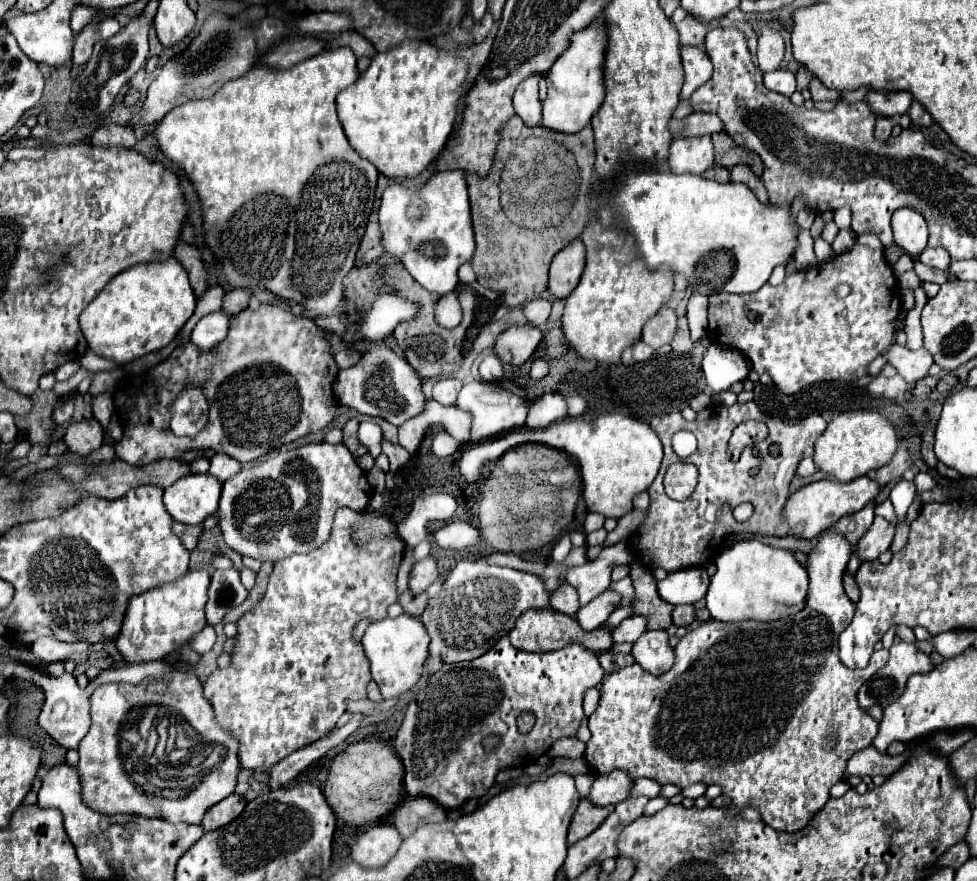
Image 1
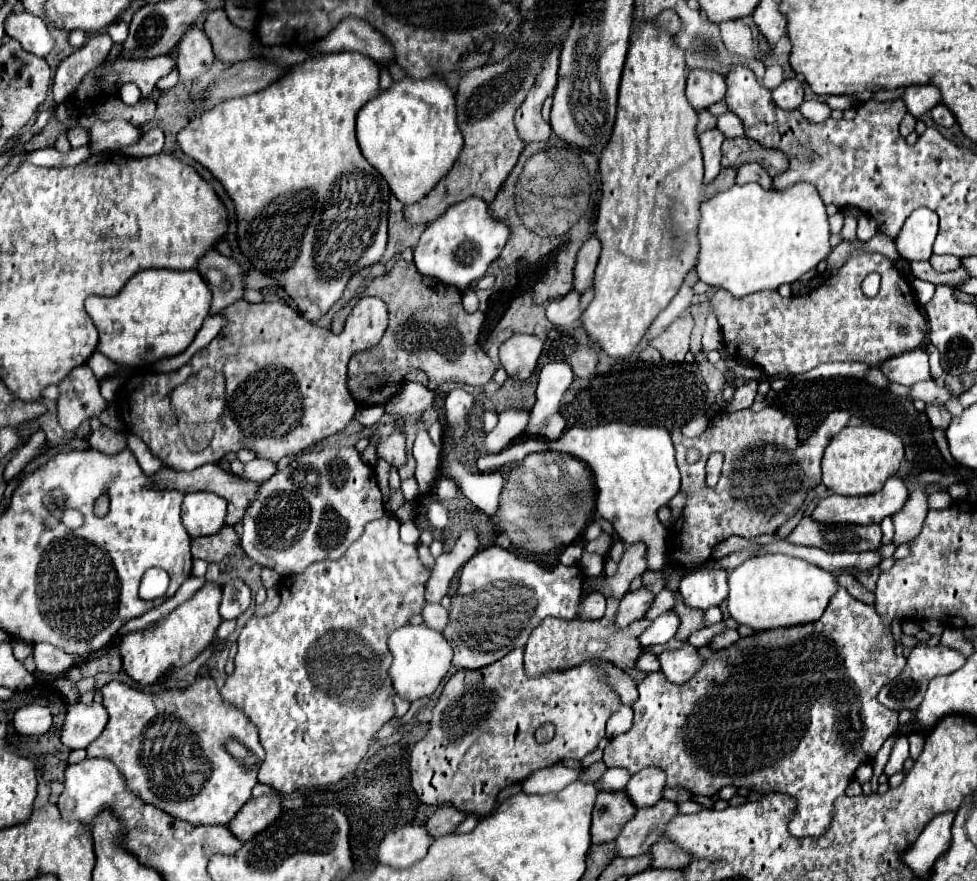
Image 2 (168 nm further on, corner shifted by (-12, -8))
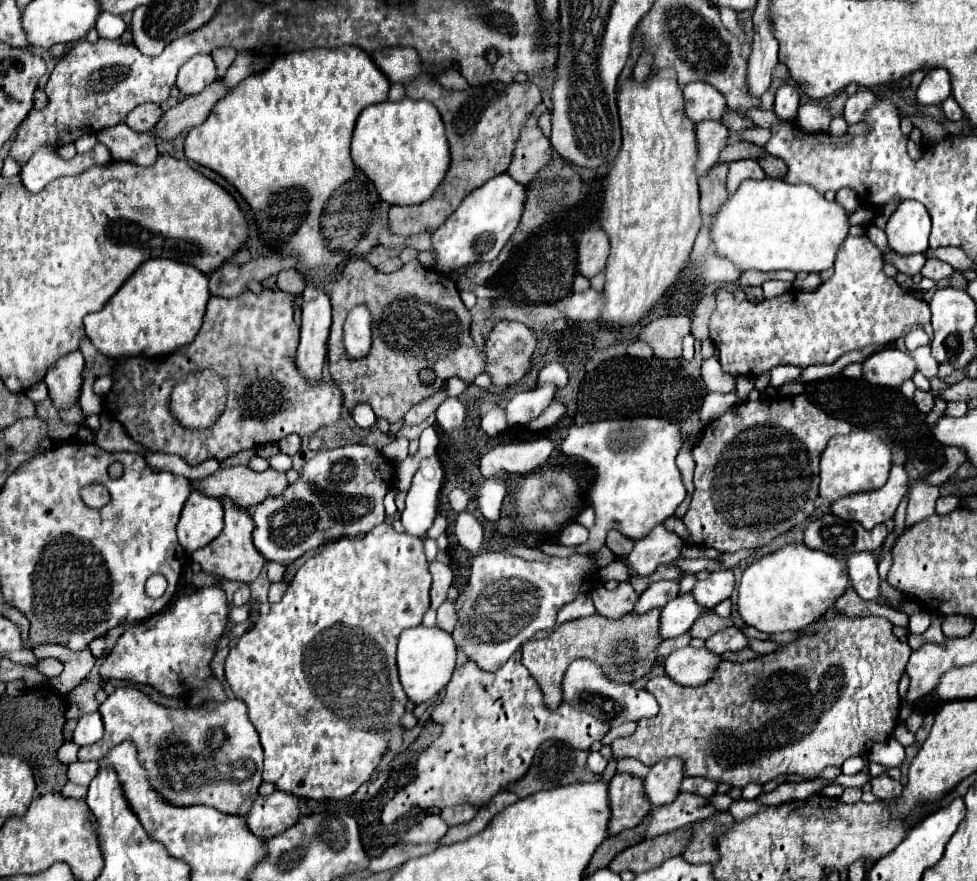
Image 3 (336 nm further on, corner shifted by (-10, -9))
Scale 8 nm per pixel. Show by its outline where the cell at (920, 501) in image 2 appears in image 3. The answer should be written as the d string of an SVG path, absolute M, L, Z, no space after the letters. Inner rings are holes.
M923 481L915 483L909 495L909 505L907 505L907 519L905 525L913 527L917 521L923 521L935 513L935 501L939 497L939 487L925 485Z

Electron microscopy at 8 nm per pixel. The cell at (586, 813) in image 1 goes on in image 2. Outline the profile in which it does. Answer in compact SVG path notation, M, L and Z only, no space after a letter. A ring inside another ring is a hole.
M625 790L599 792L593 810L593 826L591 826L593 844L615 840L621 828L625 826L625 822L629 822L635 812L637 808L629 800Z

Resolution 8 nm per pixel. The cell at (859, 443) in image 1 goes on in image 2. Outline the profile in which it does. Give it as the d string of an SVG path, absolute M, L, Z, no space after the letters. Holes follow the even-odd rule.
M845 426L831 438L823 456L823 484L841 496L865 496L879 492L887 478L897 474L903 446L895 434L875 426Z

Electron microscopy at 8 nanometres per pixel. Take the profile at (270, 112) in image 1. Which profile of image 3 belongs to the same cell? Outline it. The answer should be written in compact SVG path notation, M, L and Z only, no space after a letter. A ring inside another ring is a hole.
M337 47L289 53L275 59L267 71L241 81L215 105L207 121L189 129L185 137L187 159L225 177L249 203L255 213L259 237L269 251L297 257L295 269L305 281L297 367L309 381L319 381L327 355L331 305L325 285L331 281L331 271L345 263L351 253L367 255L379 245L379 233L383 229L381 199L375 185L355 167L349 145L353 125L363 107L385 101L387 91L389 81L363 49ZM311 271L317 271L317 277Z

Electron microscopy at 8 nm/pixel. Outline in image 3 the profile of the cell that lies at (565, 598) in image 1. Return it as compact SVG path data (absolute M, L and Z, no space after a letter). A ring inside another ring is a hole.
M629 581L619 583L619 587L615 591L607 591L605 587L597 587L591 593L591 597L593 597L597 613L607 619L619 619L619 617L631 613L635 601L639 599L639 595L635 593L635 589L631 587Z

